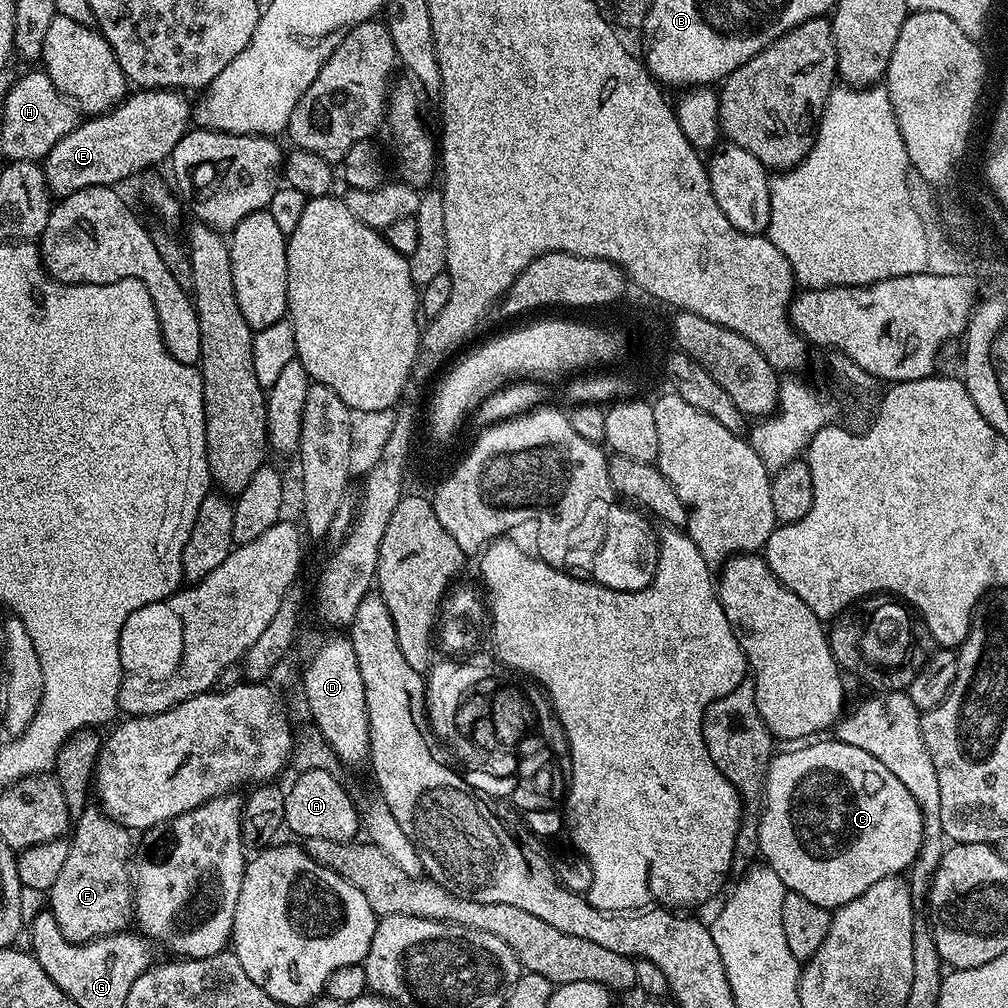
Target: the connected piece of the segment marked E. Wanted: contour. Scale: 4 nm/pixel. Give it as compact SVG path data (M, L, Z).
M170 88L136 90L125 95L111 112L101 112L91 118L81 119L73 132L54 142L52 149L44 155L42 167L48 191L53 197L63 198L94 186L120 186L123 180L128 180L163 160L165 163L171 157L174 146L178 146L178 142L190 128L193 105L184 96L187 95L183 91Z

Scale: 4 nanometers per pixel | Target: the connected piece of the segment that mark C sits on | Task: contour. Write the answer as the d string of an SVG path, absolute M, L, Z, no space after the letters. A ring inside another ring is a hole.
M820 738L815 742L805 743L803 746L792 746L789 747L792 748L789 752L777 751L773 755L772 760L768 763L768 773L764 779L764 810L760 813L758 842L763 863L772 868L774 874L778 874L778 878L782 878L787 891L802 894L802 898L808 899L809 902L815 902L817 906L835 910L846 902L858 898L858 894L866 894L866 890L870 890L870 886L874 886L874 882L887 876L899 876L909 871L921 846L924 845L924 819L918 802L914 802L914 797L910 795L910 790L906 790L906 786L902 786L902 782L898 782L898 778L894 778L894 774L890 774L890 770L886 770L886 766L882 766L882 762L878 762L878 758L860 752L858 746L843 744L841 740L824 739L828 738Z

